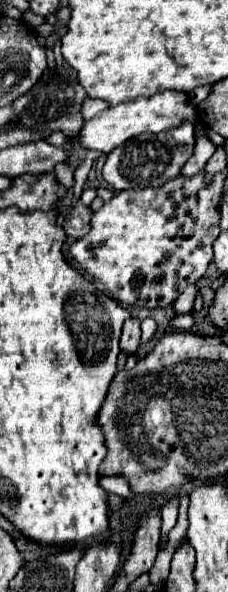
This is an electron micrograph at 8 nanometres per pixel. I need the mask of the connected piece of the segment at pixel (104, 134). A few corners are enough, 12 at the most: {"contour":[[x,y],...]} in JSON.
{"contour":[[154,94],[104,110],[80,144],[108,154],[136,134],[196,122],[188,94]]}

